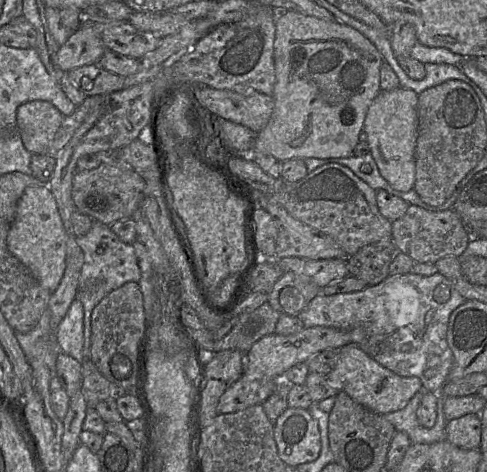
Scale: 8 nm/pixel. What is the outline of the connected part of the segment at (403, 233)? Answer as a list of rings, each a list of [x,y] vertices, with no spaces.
[[[410,205],[403,217],[392,221],[392,240],[397,251],[406,254],[415,263],[434,264],[447,256],[459,257],[468,247],[471,235],[453,209],[431,212]]]

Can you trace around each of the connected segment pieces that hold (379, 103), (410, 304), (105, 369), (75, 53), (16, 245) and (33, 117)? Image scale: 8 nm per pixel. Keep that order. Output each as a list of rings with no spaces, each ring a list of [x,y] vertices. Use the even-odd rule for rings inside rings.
[[[403,87],[381,90],[373,99],[366,114],[363,130],[367,135],[369,152],[381,176],[392,188],[408,192],[415,183],[415,149],[418,136],[418,94]]]
[[[412,273],[389,275],[376,285],[367,286],[365,289],[351,293],[335,295],[318,294],[298,315],[304,328],[315,326],[332,327],[336,329],[351,329],[362,327],[365,330],[365,339],[356,344],[367,355],[373,358],[384,368],[402,377],[418,377],[423,388],[418,391],[401,410],[382,415],[389,421],[396,431],[408,435],[412,443],[432,444],[446,439],[447,420],[444,416],[444,397],[438,394],[437,419],[433,427],[422,426],[417,419],[417,410],[423,398],[423,391],[440,393],[446,383],[449,372],[453,366],[453,353],[448,345],[447,331],[450,315],[462,305],[466,299],[457,291],[453,283],[442,274],[422,276]]]
[[[128,282],[107,294],[94,308],[91,317],[90,360],[114,384],[134,393],[138,374],[137,357],[148,333],[143,294],[136,282]]]
[[[86,23],[58,48],[54,63],[61,70],[69,72],[84,65],[98,64],[105,51],[106,48],[92,28],[92,23]]]
[[[48,185],[27,187],[18,201],[7,236],[9,251],[51,293],[58,287],[66,268],[67,235],[55,197]]]
[[[32,100],[19,106],[16,125],[24,147],[33,154],[46,154],[59,130],[63,115],[50,102]]]

